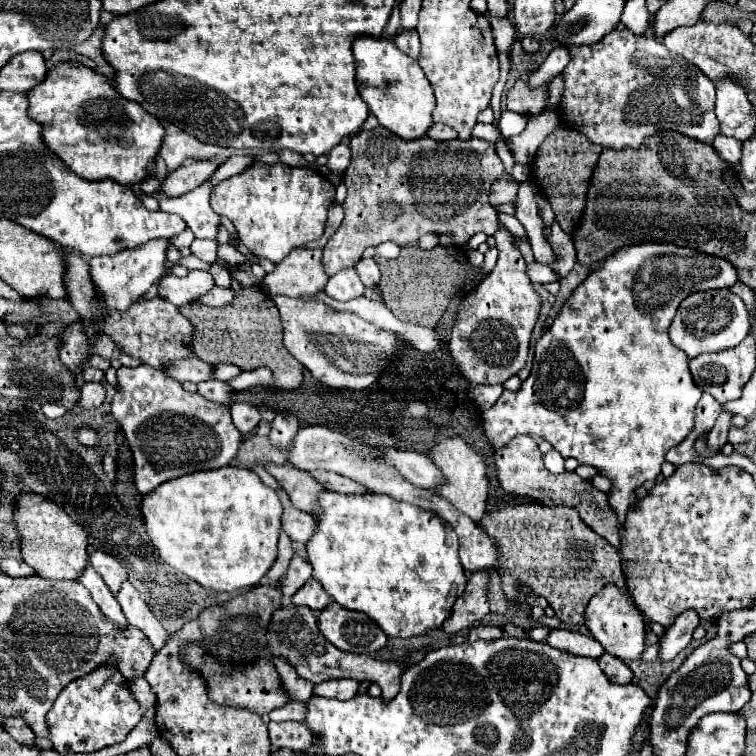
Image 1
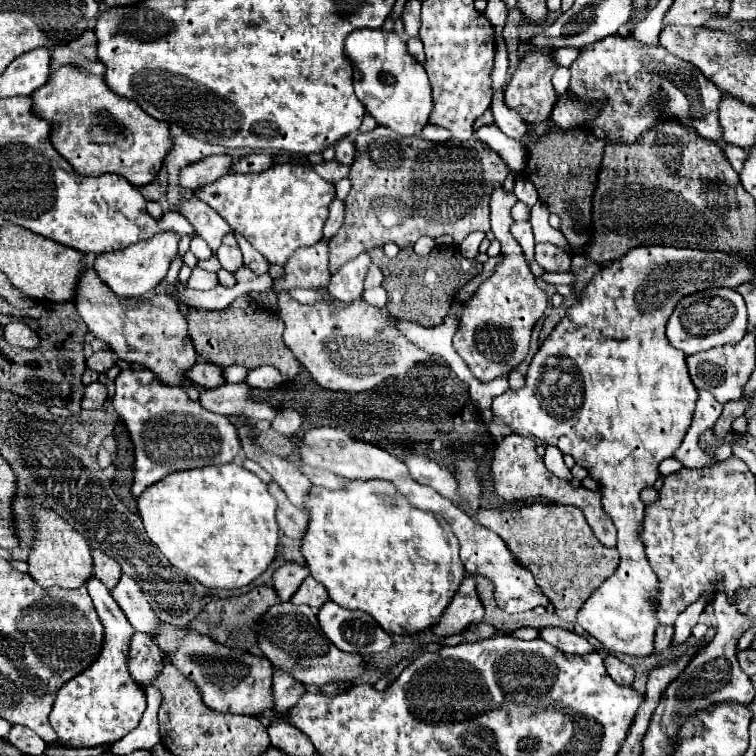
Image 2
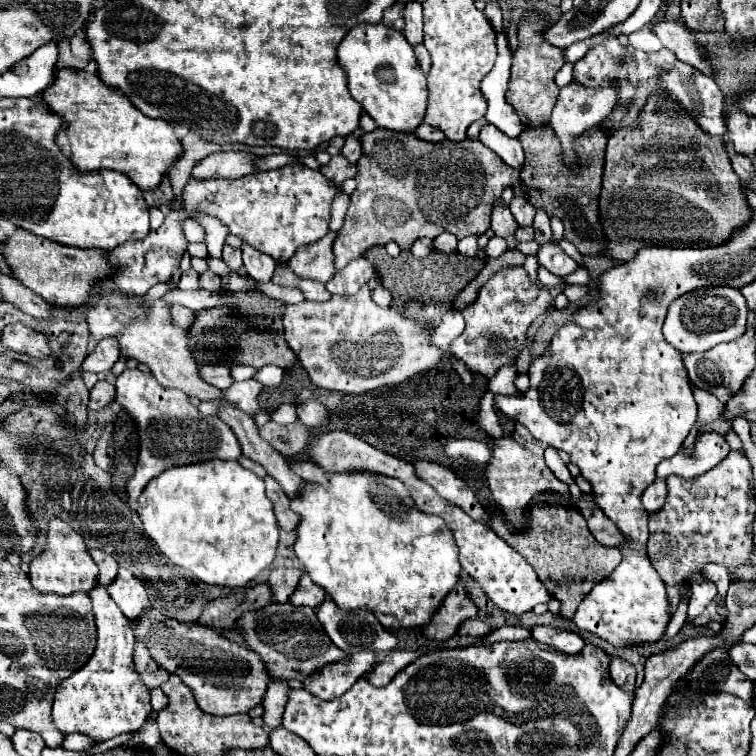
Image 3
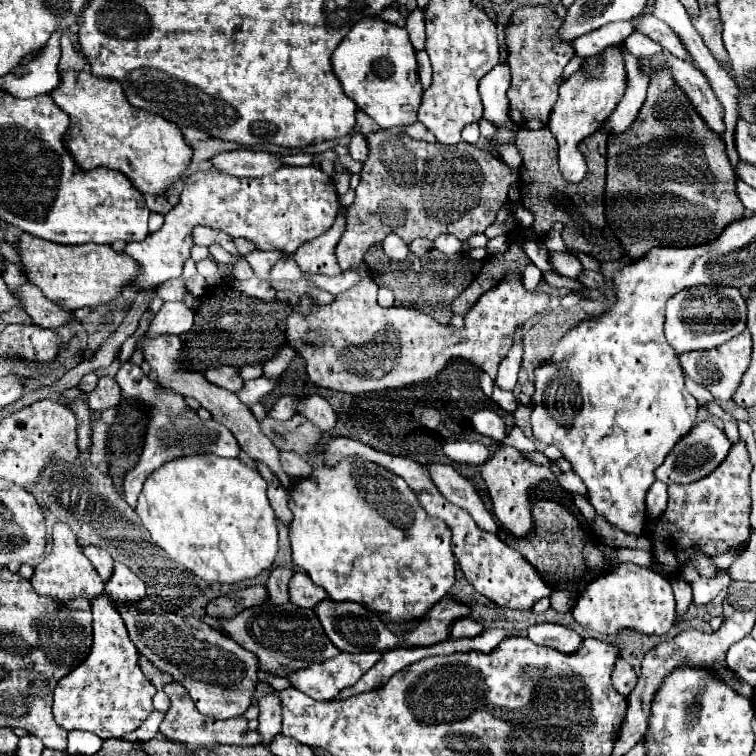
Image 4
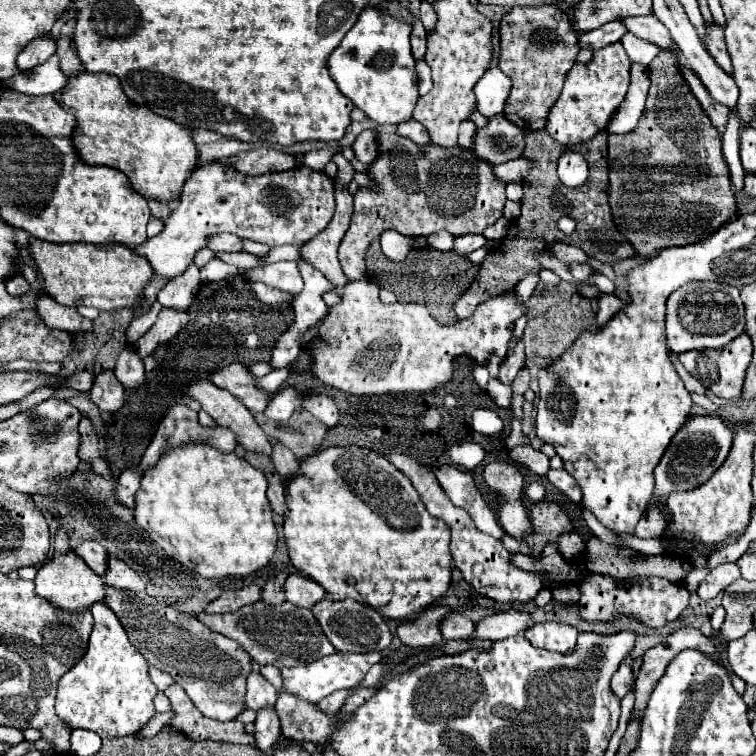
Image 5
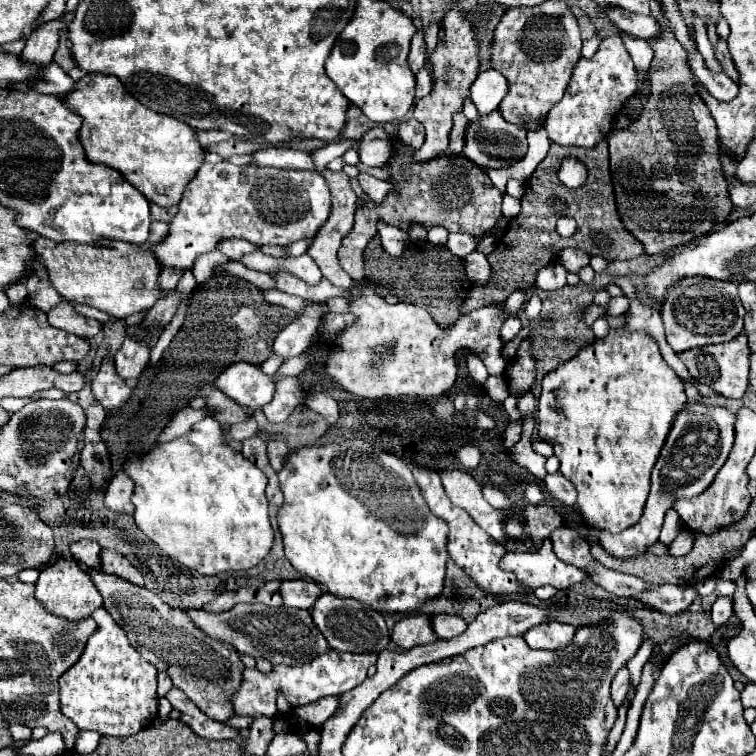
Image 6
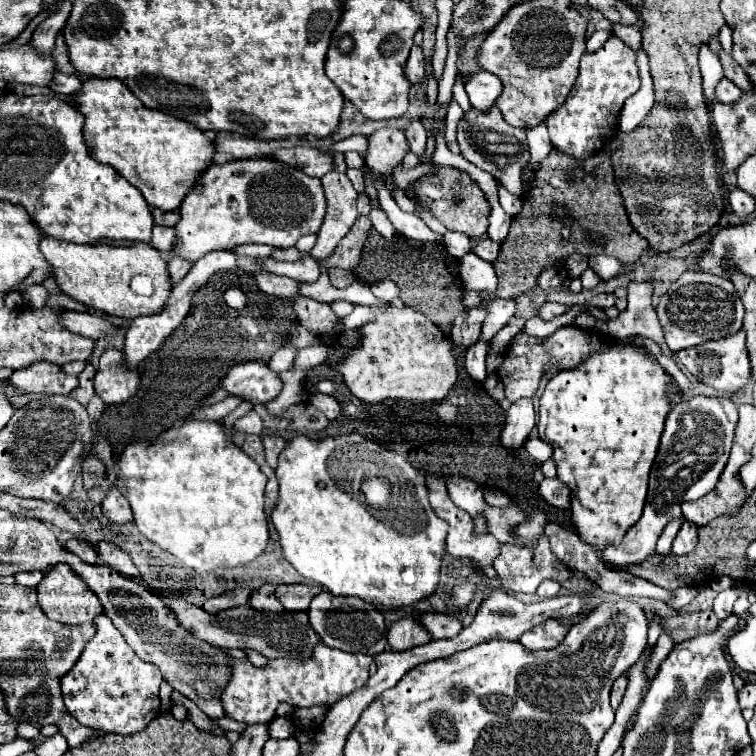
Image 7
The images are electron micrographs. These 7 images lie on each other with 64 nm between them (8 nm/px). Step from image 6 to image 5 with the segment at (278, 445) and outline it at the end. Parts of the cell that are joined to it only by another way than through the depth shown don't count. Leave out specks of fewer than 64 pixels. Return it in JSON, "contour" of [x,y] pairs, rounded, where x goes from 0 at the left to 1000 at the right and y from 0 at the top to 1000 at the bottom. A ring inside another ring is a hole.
{"contour":[[[362,587],[362,598],[360,598],[360,614],[365,619],[365,624],[373,630],[373,632],[386,632],[392,624],[394,624],[394,616],[397,616],[397,608],[381,595],[376,593],[373,587]]]}

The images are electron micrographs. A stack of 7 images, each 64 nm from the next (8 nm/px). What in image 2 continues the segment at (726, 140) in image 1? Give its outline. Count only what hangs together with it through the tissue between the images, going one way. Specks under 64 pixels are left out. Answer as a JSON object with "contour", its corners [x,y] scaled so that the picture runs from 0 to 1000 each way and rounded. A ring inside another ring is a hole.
{"contour":[[[952,185],[952,193],[955,193],[963,214],[968,217],[968,222],[971,222],[974,228],[979,228],[981,220],[984,220],[984,212],[987,212],[987,206],[989,206],[989,201],[981,198],[981,196],[974,196],[974,190],[963,190],[963,188],[958,188],[958,185]]]}

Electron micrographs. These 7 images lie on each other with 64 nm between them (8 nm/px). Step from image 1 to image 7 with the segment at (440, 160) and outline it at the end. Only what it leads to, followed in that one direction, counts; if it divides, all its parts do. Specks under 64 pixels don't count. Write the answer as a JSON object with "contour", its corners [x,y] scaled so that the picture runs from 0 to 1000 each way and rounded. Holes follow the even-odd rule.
{"contour":[[[574,217],[574,222],[574,230],[558,233],[540,246],[545,251],[545,265],[550,267],[550,275],[556,270],[563,272],[593,304],[614,307],[622,315],[638,315],[646,304],[646,286],[651,278],[638,249],[616,228],[606,222],[579,217]],[[474,286],[466,304],[450,317],[442,336],[423,349],[426,357],[431,357],[431,349],[434,349],[434,354],[452,354],[452,357],[468,360],[476,347],[476,333],[481,328],[481,320],[489,304],[492,304],[492,291],[487,291],[487,286]]]}

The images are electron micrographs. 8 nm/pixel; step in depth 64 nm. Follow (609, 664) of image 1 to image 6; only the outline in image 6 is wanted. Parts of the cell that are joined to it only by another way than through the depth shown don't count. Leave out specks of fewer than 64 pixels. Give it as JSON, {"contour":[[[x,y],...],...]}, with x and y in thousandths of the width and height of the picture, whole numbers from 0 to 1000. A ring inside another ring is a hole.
{"contour":[[[820,884],[820,889],[810,899],[810,926],[815,934],[820,934],[831,918],[833,910],[833,892],[828,884]]]}

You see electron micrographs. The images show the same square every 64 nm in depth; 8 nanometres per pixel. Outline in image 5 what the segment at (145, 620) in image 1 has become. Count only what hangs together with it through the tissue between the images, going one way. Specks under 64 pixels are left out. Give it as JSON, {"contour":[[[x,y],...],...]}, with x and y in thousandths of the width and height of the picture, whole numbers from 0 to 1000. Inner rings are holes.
{"contour":[[[146,735],[143,741],[143,757],[138,762],[140,775],[148,778],[159,778],[164,783],[185,783],[193,778],[190,767],[183,762],[183,757],[177,757],[167,743]]]}

